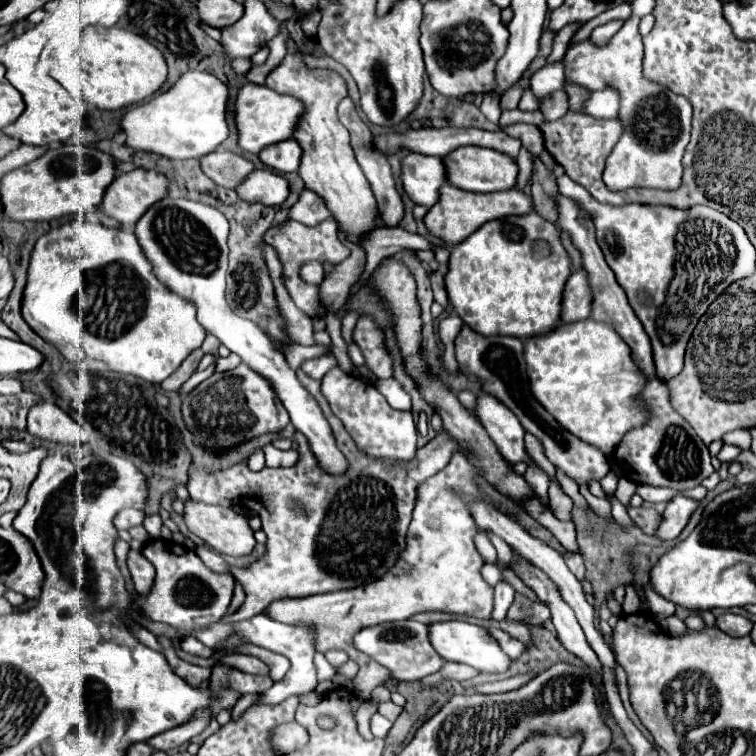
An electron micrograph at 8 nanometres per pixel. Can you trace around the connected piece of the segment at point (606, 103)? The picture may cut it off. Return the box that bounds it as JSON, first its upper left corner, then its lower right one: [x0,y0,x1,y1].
[582,88,618,118]

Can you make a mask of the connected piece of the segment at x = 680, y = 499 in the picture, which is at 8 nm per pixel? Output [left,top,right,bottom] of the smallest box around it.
[656,494,700,540]

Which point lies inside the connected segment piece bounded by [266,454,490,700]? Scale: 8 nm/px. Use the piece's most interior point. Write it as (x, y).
(440, 566)

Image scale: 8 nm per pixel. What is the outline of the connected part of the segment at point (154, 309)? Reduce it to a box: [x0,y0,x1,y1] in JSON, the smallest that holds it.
[22,214,206,384]

